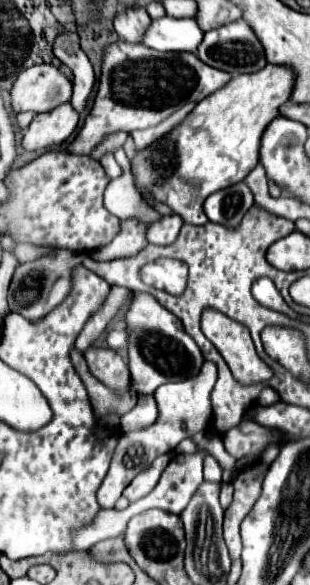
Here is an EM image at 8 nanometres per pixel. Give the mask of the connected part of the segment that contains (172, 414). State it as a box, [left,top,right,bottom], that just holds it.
[98,363,218,509]

